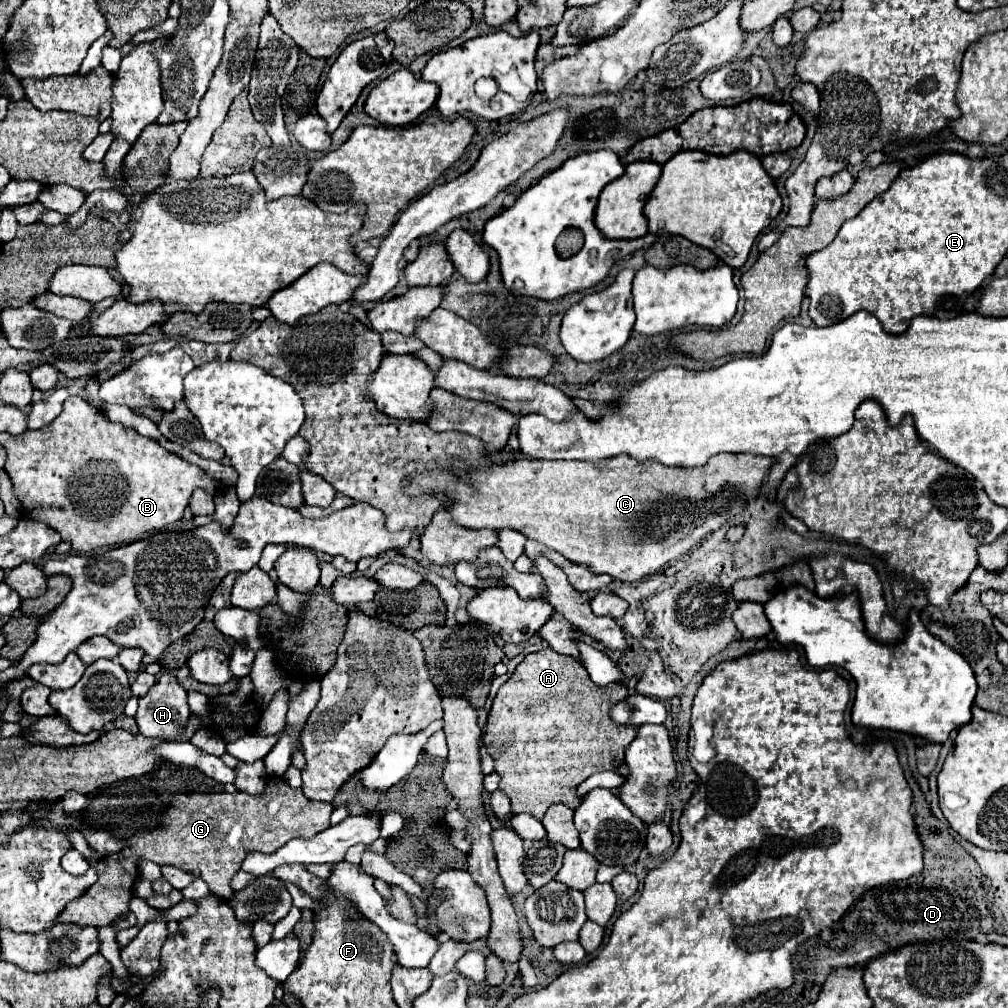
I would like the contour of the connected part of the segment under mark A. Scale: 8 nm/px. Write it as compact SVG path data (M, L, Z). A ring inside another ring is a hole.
M552 647L528 653L524 657L494 697L484 735L484 745L496 763L494 771L500 775L500 789L510 797L512 813L530 813L536 819L542 819L546 809L554 803L564 803L570 809L578 809L580 801L576 797L576 785L596 771L614 769L616 763L622 763L626 747L636 737L636 727L618 725L608 713L612 705L624 701L626 697L628 689L622 683L608 685L604 689L592 685L586 669L578 661L562 657Z

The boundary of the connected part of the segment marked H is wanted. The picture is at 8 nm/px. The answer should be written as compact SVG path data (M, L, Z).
M164 671L156 685L140 697L140 707L136 713L138 729L144 737L172 739L182 735L188 719L190 709L186 691L172 673Z

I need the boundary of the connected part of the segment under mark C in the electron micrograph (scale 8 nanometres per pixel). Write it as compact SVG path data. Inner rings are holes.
M622 453L618 457L608 457L608 459L600 459L596 463L588 463L588 461L540 461L540 459L516 459L516 461L508 461L508 465L492 465L492 469L484 469L484 473L472 473L472 481L476 481L476 489L472 489L472 485L464 485L464 481L460 481L460 477L456 477L454 473L414 473L410 477L404 479L404 493L408 495L420 495L420 493L448 493L454 503L450 505L450 515L452 521L456 521L458 525L464 527L472 527L472 529L516 529L520 533L524 533L528 539L540 541L546 547L558 551L560 555L564 555L568 561L576 563L576 565L586 565L592 573L608 573L614 579L620 581L638 581L642 577L648 577L652 573L656 573L658 569L662 569L664 565L680 559L682 555L686 555L694 545L698 545L708 533L716 531L722 527L722 523L726 523L726 519L742 513L746 509L746 503L752 501L754 497L758 497L760 493L760 483L762 477L766 475L766 471L772 467L774 459L772 457L758 457L758 455L714 455L712 461L708 461L702 467L666 467L660 465L658 461L634 461L630 455Z

